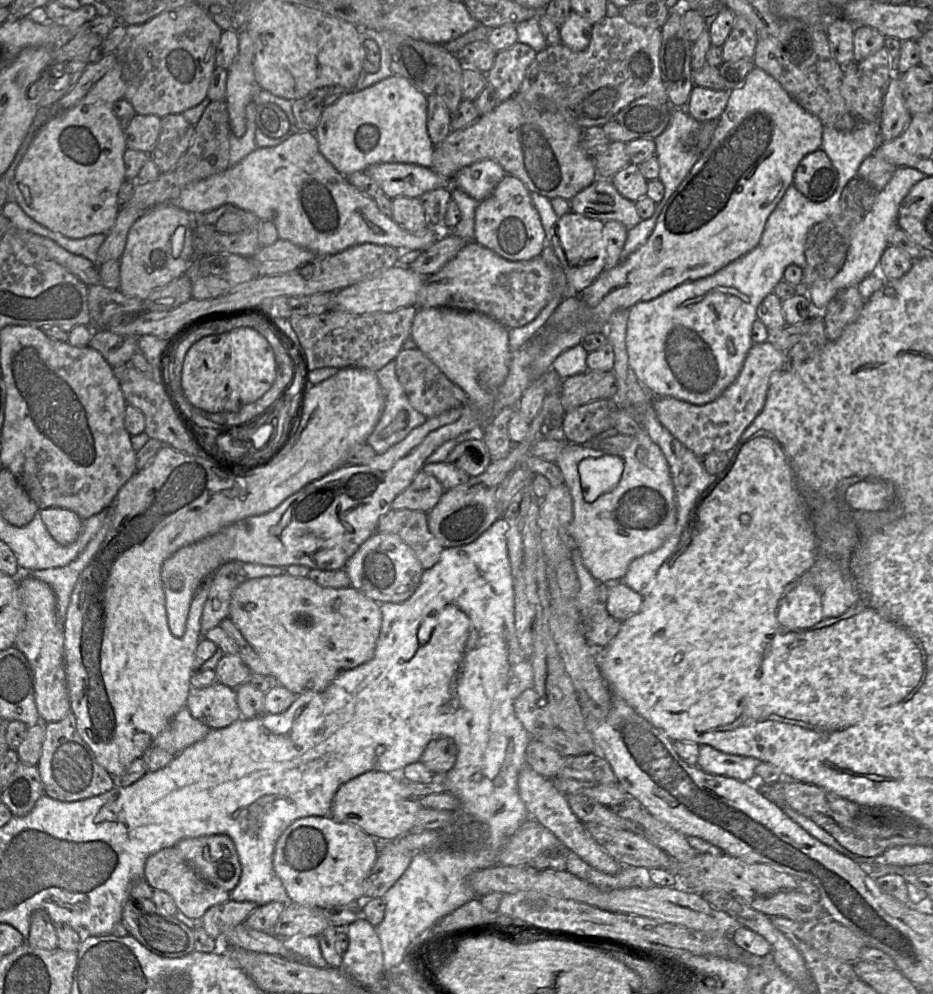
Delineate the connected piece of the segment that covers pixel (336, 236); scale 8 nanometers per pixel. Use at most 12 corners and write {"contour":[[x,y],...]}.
{"contour":[[313,132],[257,147],[173,201],[229,204],[319,256],[425,251],[320,152]]}

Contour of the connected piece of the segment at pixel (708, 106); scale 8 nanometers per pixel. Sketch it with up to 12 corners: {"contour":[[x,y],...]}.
{"contour":[[694,85],[684,110],[695,120],[716,121],[728,90]]}

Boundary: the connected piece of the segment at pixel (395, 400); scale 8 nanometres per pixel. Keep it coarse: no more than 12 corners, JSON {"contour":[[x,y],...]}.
{"contour":[[395,361],[376,372],[384,409],[366,440],[377,455],[427,417],[399,382]]}

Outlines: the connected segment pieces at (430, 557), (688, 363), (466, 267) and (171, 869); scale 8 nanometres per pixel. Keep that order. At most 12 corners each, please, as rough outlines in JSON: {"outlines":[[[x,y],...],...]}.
{"outlines":[[[390,510],[377,531],[398,536],[424,570],[444,550],[427,512]],[[878,121],[824,127],[838,174],[792,184],[760,243],[629,309],[632,376],[693,405],[736,380],[757,309],[880,145]],[[472,241],[426,277],[414,306],[536,318],[556,274]],[[174,846],[147,858],[144,878],[201,919],[230,892],[200,877]]]}

